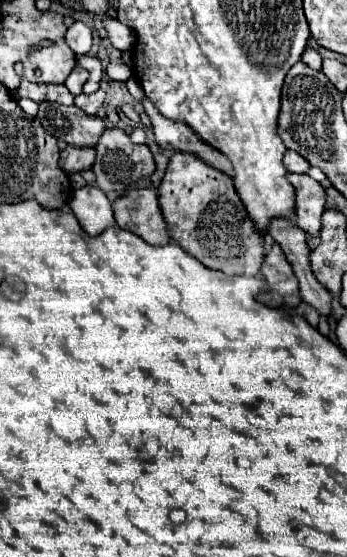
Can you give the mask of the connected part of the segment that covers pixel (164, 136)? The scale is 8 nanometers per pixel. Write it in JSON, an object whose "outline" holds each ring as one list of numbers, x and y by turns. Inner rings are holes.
{"outline":[[143,98,143,108,145,108,147,116,151,118,155,140,159,146,169,146,167,150,193,152,199,158,203,158,205,162,209,162,211,166,233,176,231,162,225,158,225,154,221,154,213,146,207,146,193,130,189,130,189,126,185,122,175,122,175,120,165,118,163,114,159,114,157,106,149,98]]}

